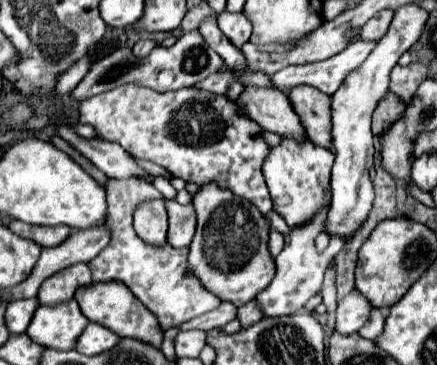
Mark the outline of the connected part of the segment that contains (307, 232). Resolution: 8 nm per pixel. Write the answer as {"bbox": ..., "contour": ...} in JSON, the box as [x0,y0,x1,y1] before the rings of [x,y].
{"bbox":[256,204,344,316],"contour":[[[324,204],[324,208],[320,208],[320,212],[316,212],[316,216],[312,220],[308,220],[302,226],[292,228],[288,234],[284,234],[284,250],[280,252],[280,256],[276,258],[276,276],[274,280],[268,284],[268,288],[264,292],[260,292],[260,296],[256,296],[258,304],[262,306],[266,316],[282,316],[282,314],[294,314],[296,310],[302,308],[302,304],[320,292],[322,288],[322,278],[324,278],[324,270],[329,262],[343,248],[344,241],[333,236],[330,244],[325,252],[316,252],[314,248],[314,238],[326,230],[324,222],[328,216],[328,206]]]}

